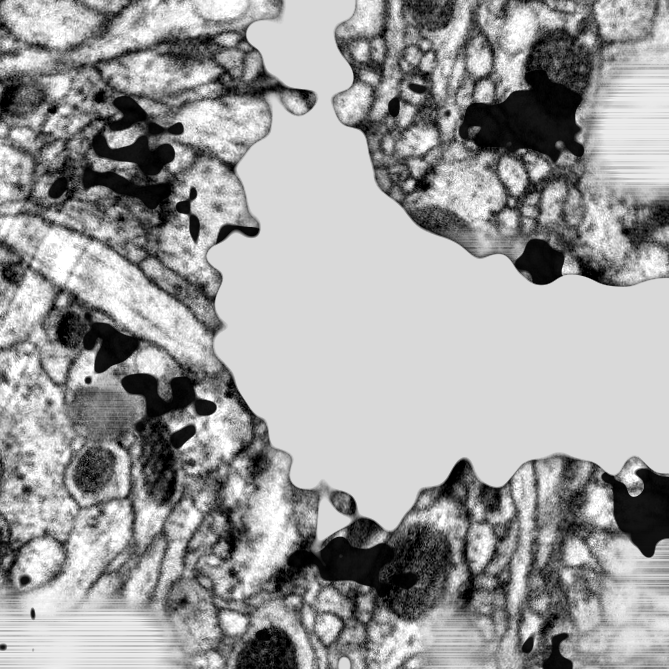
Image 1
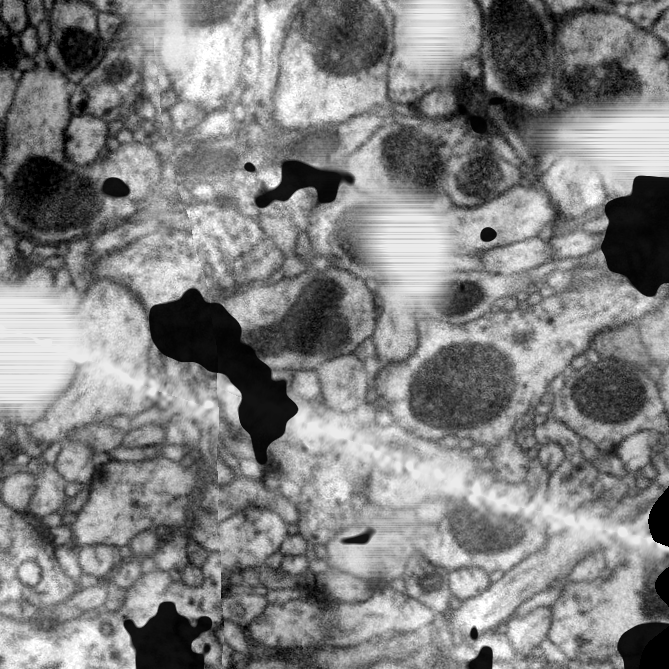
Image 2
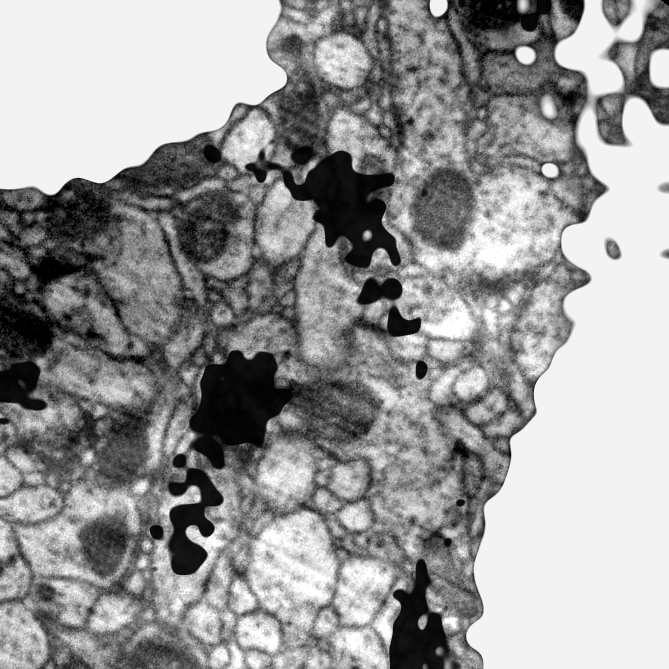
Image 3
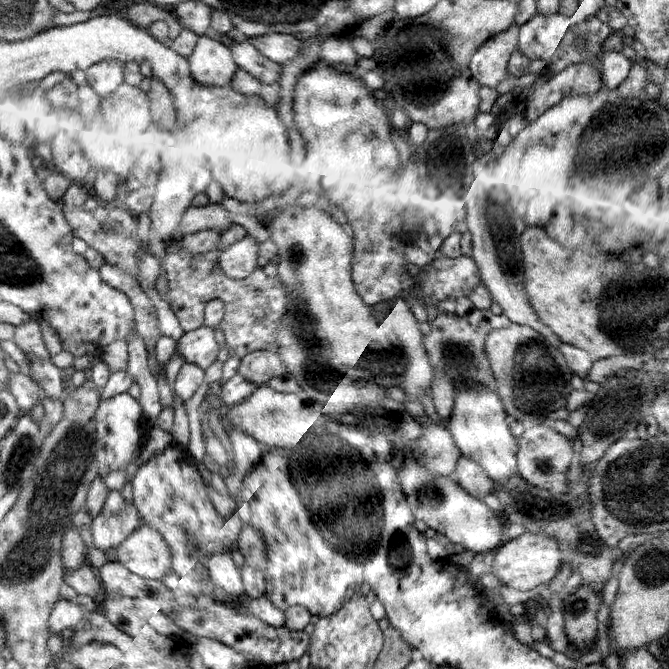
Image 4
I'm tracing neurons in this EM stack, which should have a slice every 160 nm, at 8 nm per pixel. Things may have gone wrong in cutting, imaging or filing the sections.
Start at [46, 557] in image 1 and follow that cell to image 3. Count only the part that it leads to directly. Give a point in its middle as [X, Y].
[343, 62]

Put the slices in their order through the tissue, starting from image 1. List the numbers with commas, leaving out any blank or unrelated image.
1, 2, 4, 3

